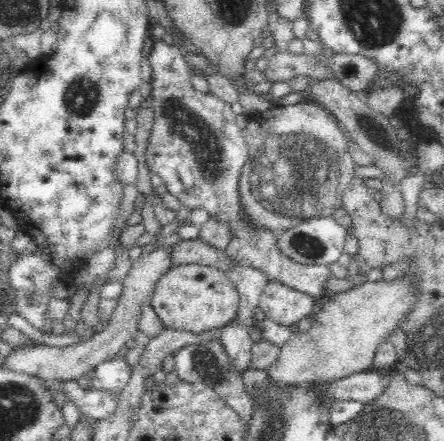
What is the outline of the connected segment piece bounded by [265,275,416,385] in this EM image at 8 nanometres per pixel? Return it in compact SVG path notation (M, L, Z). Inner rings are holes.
M398 277L391 281L380 279L375 282L366 281L359 287L352 287L347 291L327 296L316 309L316 319L312 320L311 328L307 333L297 331L290 336L288 342L281 346L278 360L265 371L273 382L278 384L306 384L332 382L355 372L368 371L373 368L373 356L382 340L388 340L392 330L400 327L406 314L416 304L416 293L412 281Z

